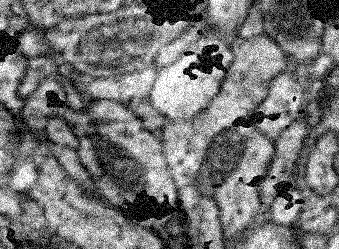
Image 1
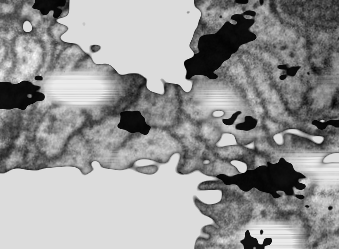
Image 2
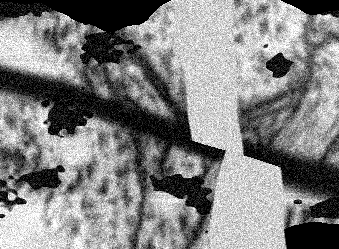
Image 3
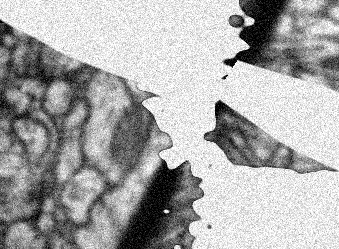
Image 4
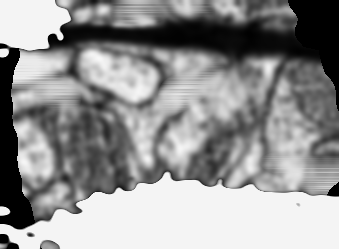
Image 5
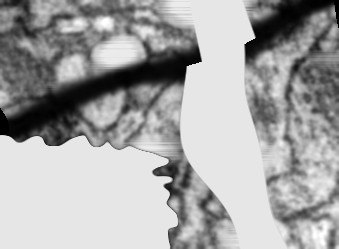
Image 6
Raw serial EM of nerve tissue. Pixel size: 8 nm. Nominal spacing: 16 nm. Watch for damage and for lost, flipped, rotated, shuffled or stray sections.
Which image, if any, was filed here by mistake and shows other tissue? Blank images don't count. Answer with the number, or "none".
3

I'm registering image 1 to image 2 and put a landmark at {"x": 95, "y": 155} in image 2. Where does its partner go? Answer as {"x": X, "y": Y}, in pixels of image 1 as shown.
{"x": 239, "y": 83}

